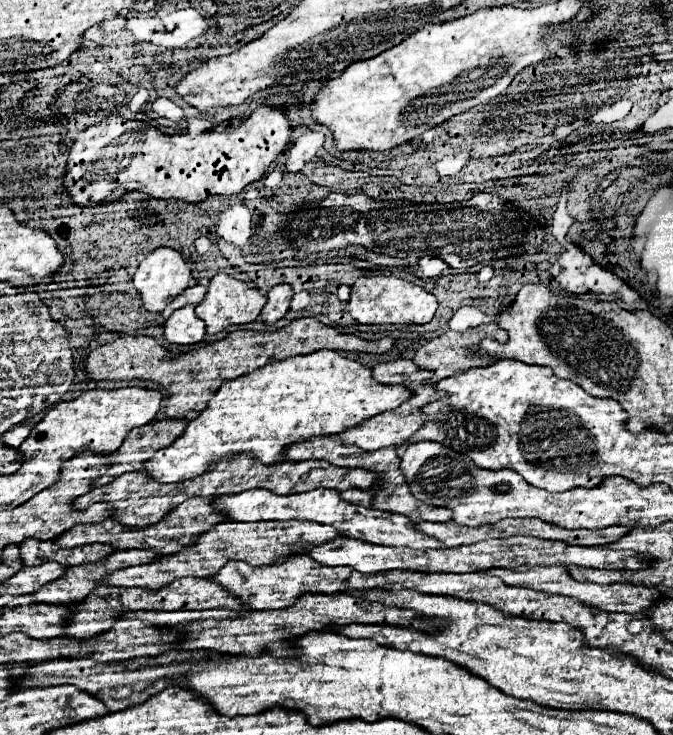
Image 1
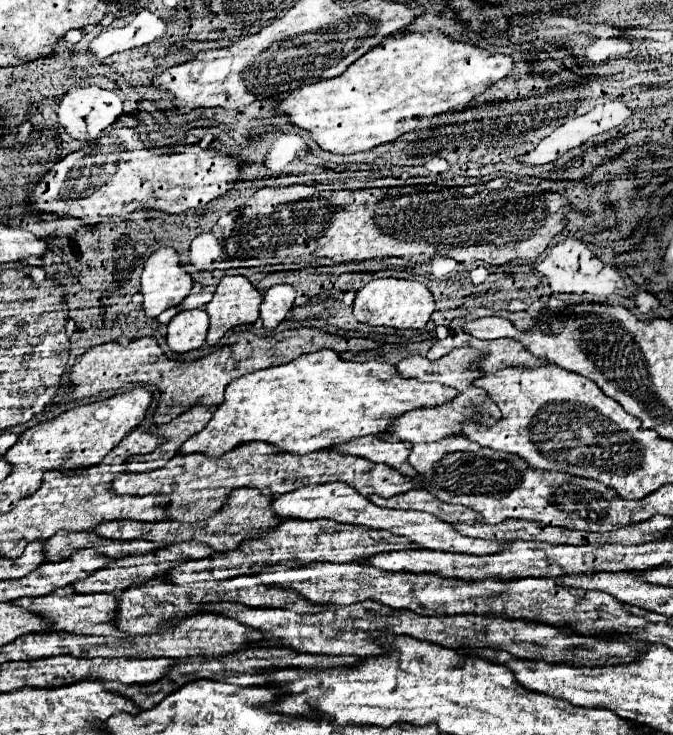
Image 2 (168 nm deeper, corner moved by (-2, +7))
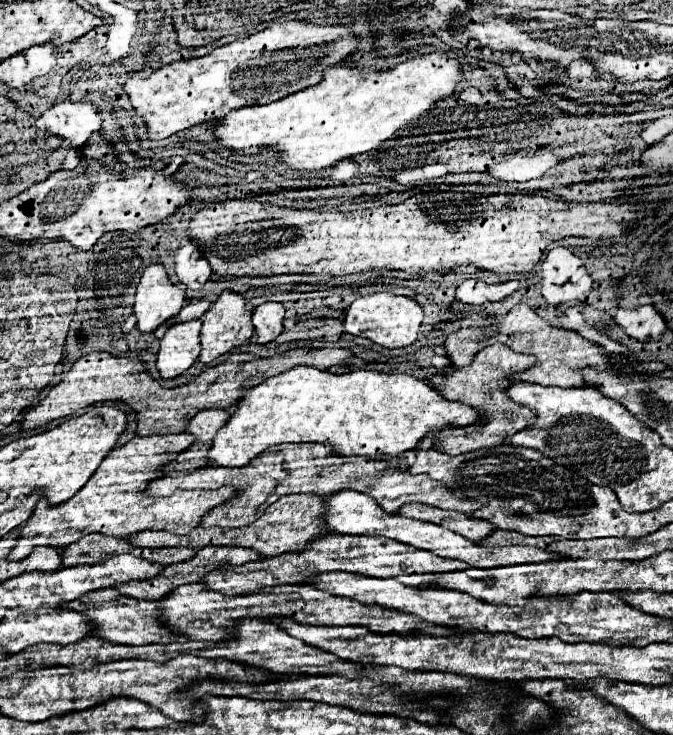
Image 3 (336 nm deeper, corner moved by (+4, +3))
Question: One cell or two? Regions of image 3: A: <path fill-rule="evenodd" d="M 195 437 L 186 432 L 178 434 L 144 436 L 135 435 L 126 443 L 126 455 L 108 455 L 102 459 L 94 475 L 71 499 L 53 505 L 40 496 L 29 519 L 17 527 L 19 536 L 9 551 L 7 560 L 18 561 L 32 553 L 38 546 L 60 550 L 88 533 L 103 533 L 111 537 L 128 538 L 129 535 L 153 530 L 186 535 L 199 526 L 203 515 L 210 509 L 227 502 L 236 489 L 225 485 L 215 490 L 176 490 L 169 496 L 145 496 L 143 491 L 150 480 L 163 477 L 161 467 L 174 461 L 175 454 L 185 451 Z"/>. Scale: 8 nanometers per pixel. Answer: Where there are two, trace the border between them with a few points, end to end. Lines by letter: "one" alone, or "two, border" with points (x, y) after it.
A: one

